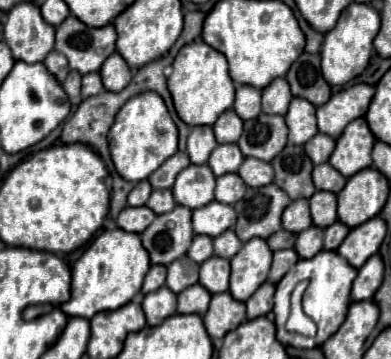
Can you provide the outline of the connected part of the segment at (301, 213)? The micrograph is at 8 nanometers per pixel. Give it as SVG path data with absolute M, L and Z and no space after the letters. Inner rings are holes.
M296 199L290 203L290 207L286 207L286 211L282 215L282 227L294 235L312 227L310 207L308 207L306 199Z

